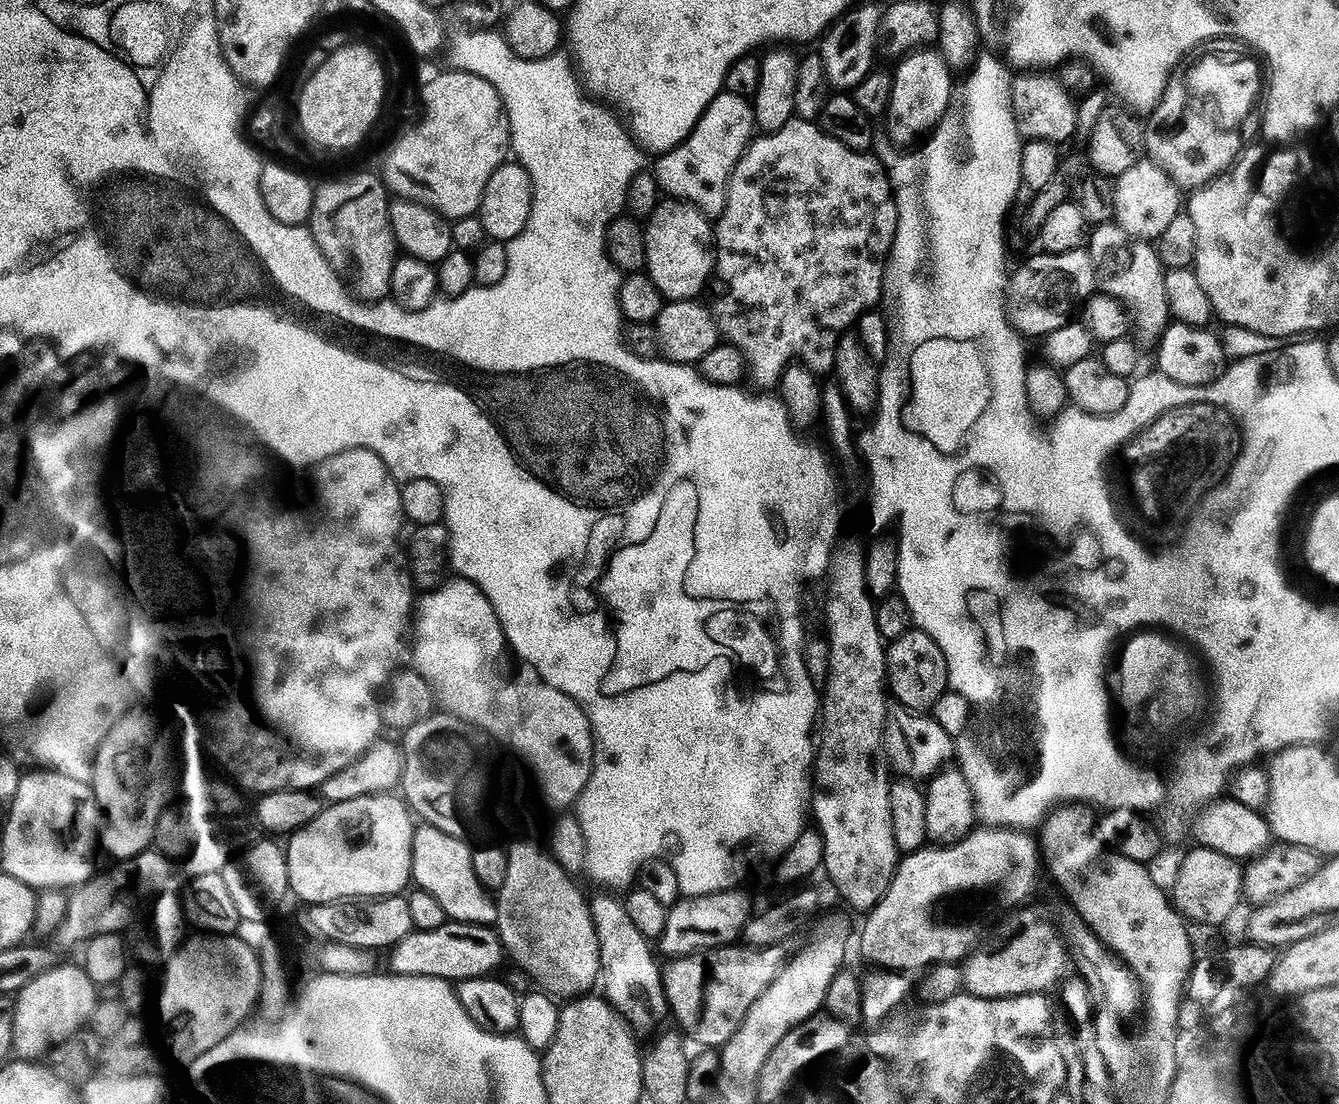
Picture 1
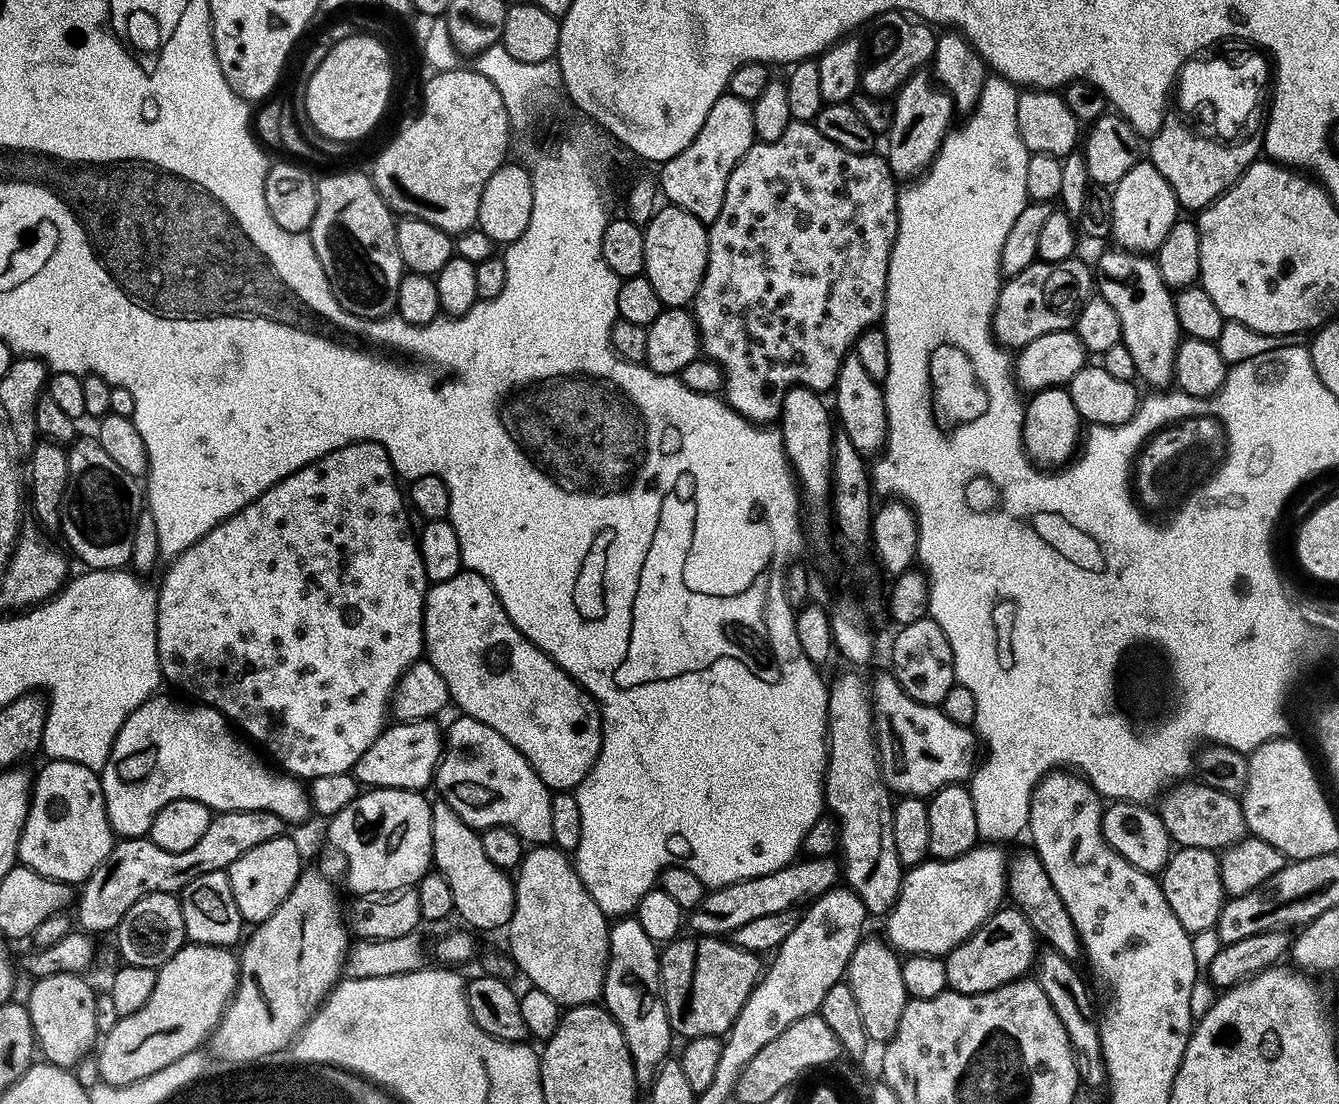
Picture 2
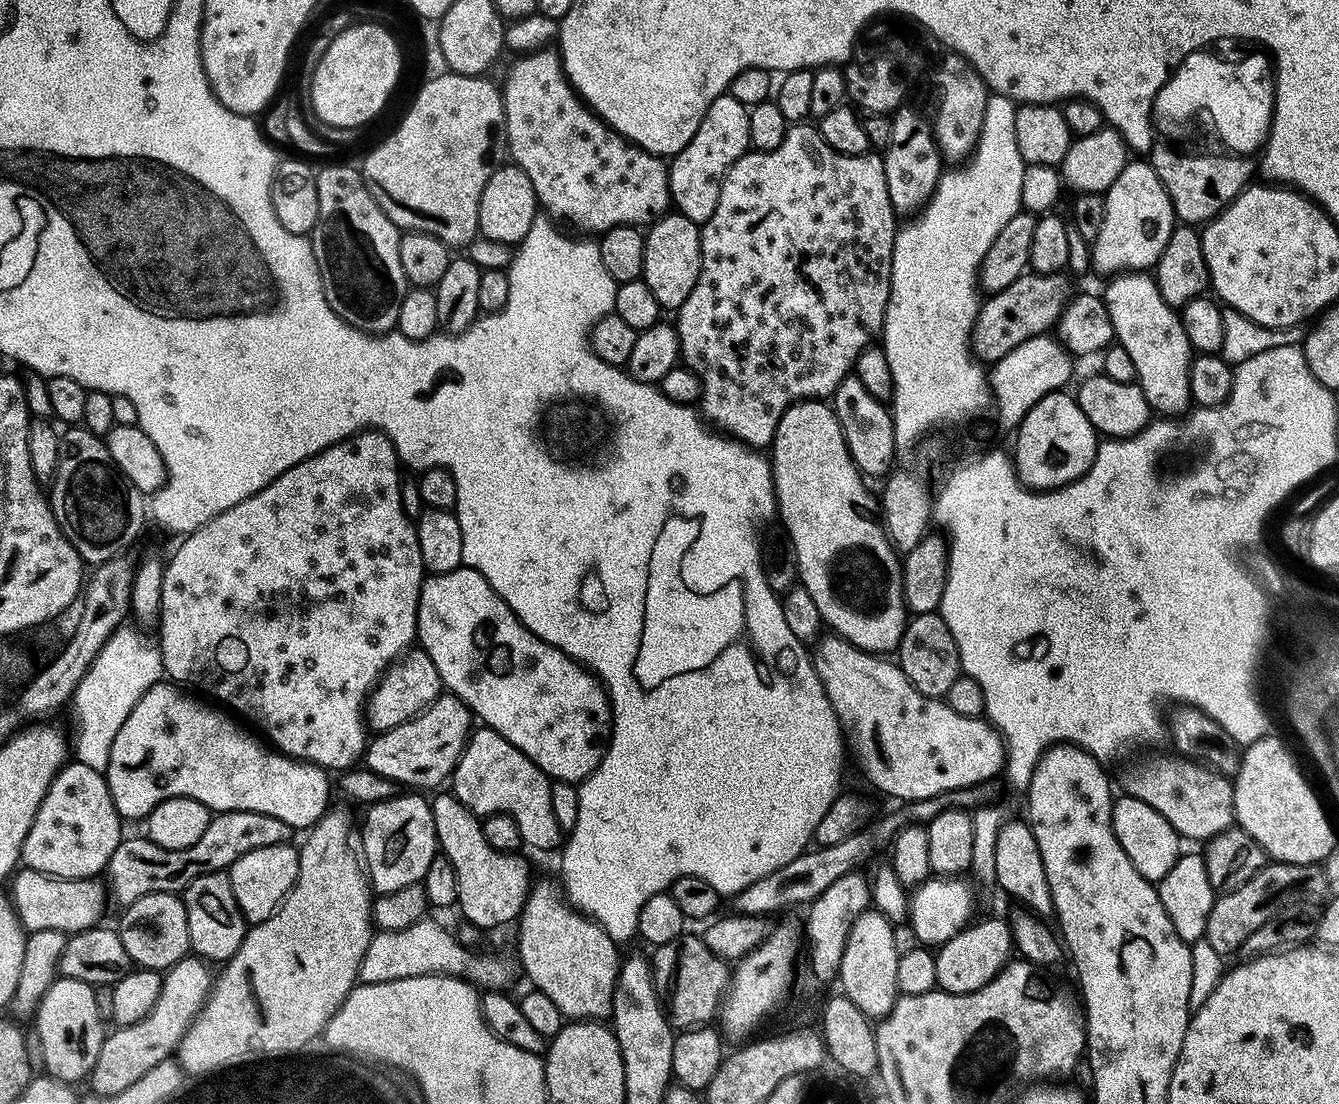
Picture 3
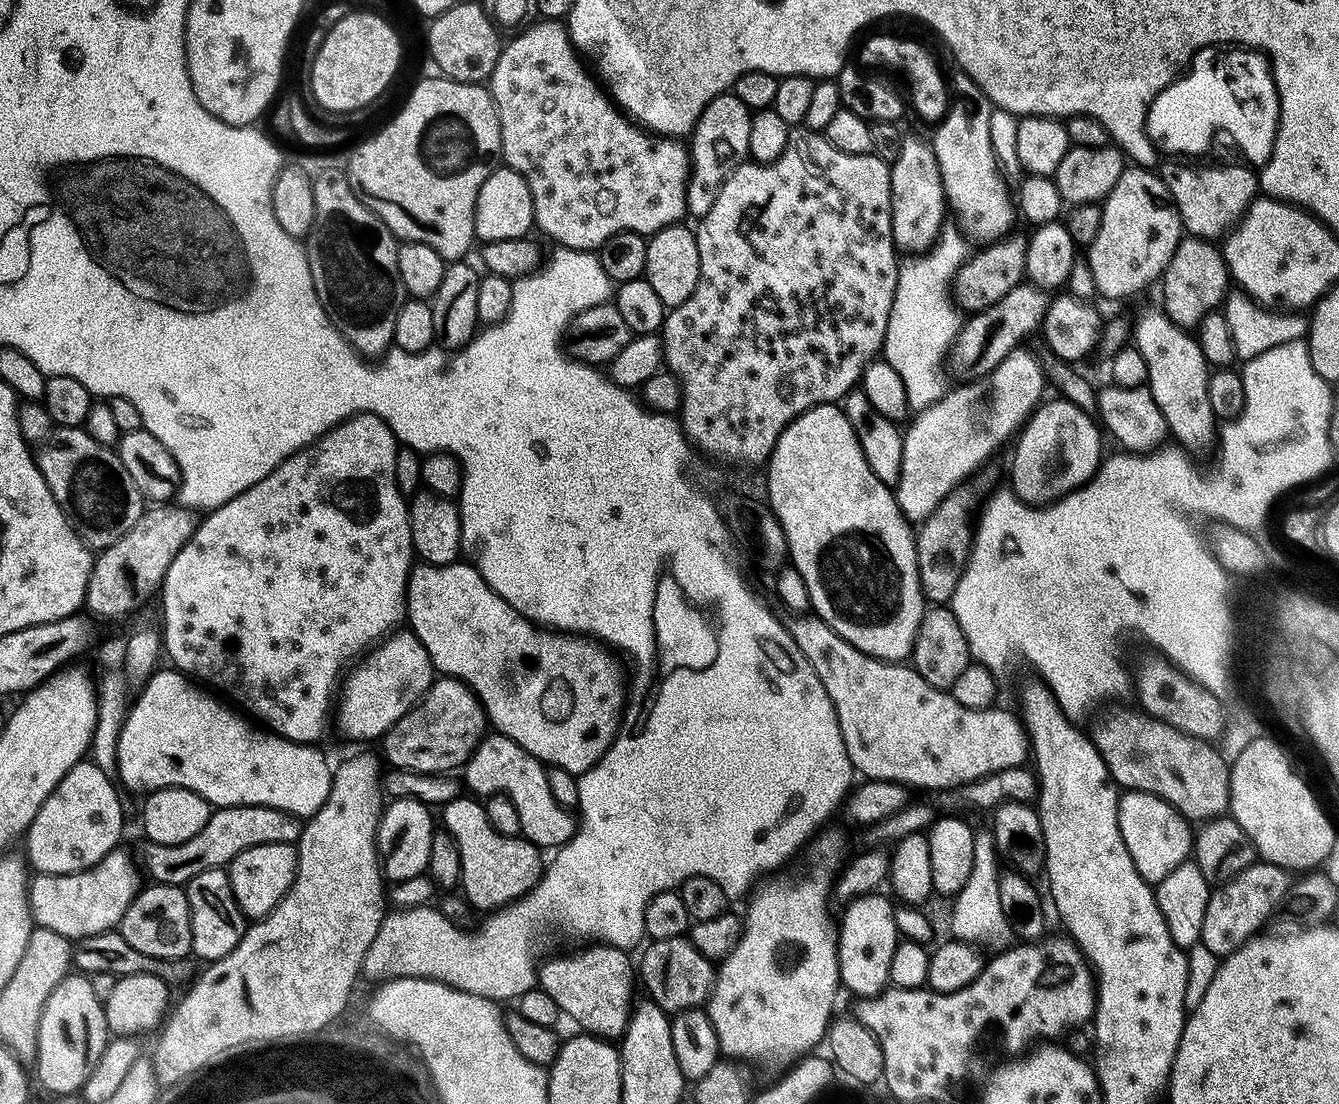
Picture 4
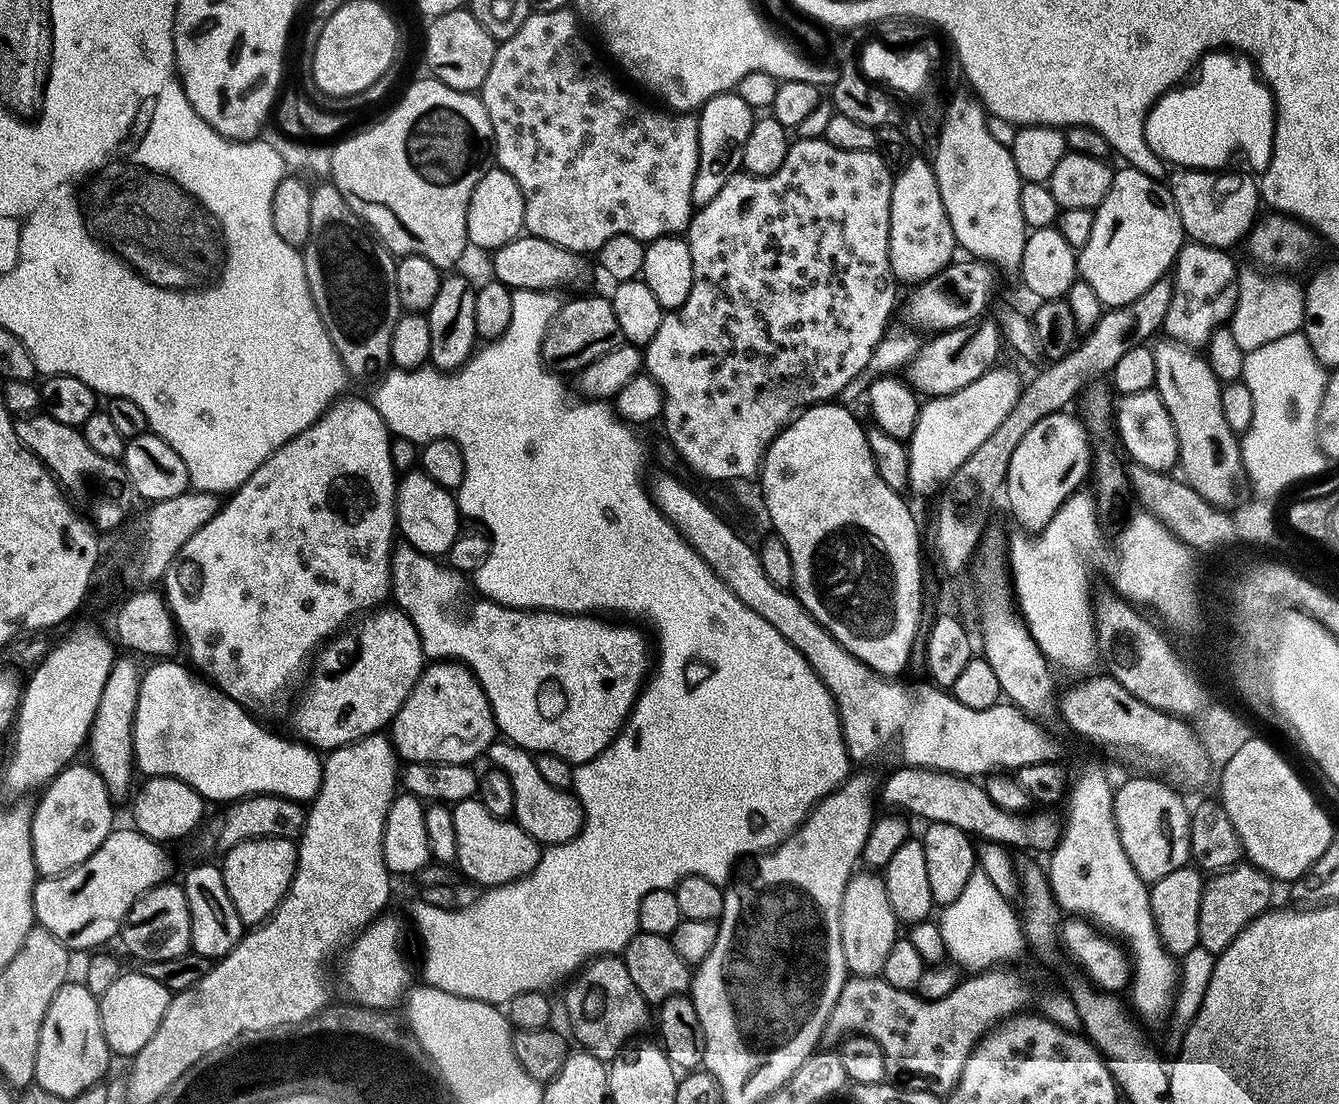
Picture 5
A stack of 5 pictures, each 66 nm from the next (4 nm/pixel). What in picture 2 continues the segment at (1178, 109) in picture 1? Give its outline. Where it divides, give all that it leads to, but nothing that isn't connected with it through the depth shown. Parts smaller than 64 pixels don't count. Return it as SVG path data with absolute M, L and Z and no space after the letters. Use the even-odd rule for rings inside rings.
M1168 118L1147 141L1147 159L1166 178L1177 205L1189 208L1193 214L1210 207L1258 159L1257 145L1255 148L1252 144L1225 142L1209 136L1199 136L1190 125Z

